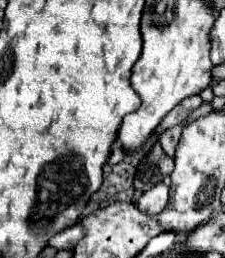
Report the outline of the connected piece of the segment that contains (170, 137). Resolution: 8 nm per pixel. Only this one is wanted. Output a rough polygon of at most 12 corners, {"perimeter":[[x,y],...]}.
{"perimeter":[[181,125],[167,129],[159,139],[169,157],[181,139]]}

